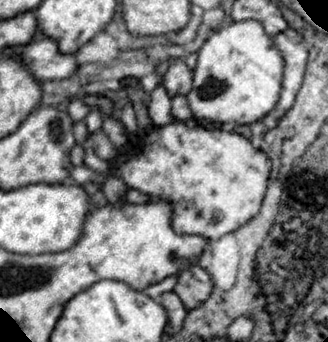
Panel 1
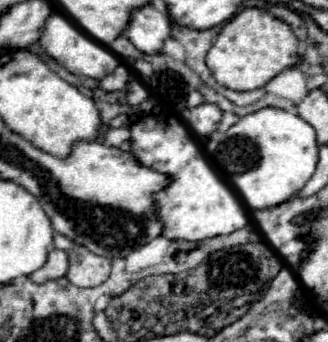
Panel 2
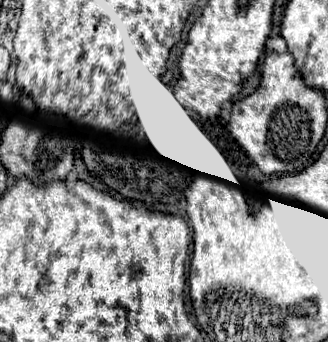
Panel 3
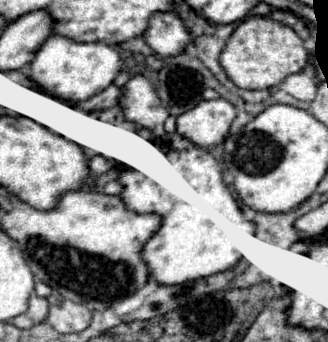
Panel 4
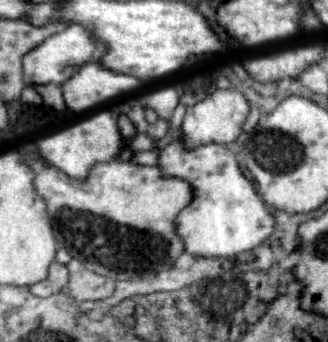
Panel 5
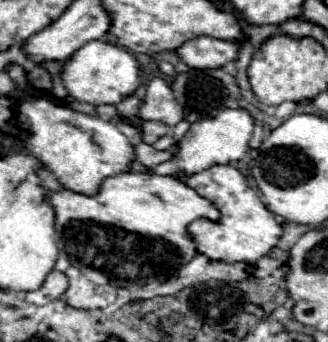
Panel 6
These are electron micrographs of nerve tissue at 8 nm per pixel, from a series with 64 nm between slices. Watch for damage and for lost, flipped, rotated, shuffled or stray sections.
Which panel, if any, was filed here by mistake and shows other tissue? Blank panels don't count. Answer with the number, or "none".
3

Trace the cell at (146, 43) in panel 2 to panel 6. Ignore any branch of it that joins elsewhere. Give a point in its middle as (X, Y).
(206, 52)

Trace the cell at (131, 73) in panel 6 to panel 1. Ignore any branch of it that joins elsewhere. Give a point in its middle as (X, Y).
(39, 150)

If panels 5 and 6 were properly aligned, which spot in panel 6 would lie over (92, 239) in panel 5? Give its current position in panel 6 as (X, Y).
(95, 247)

